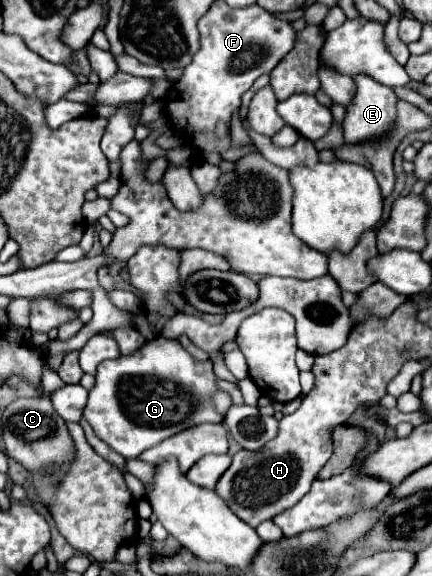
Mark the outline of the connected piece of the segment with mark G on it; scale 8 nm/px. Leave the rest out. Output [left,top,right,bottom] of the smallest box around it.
[84,337,222,457]

